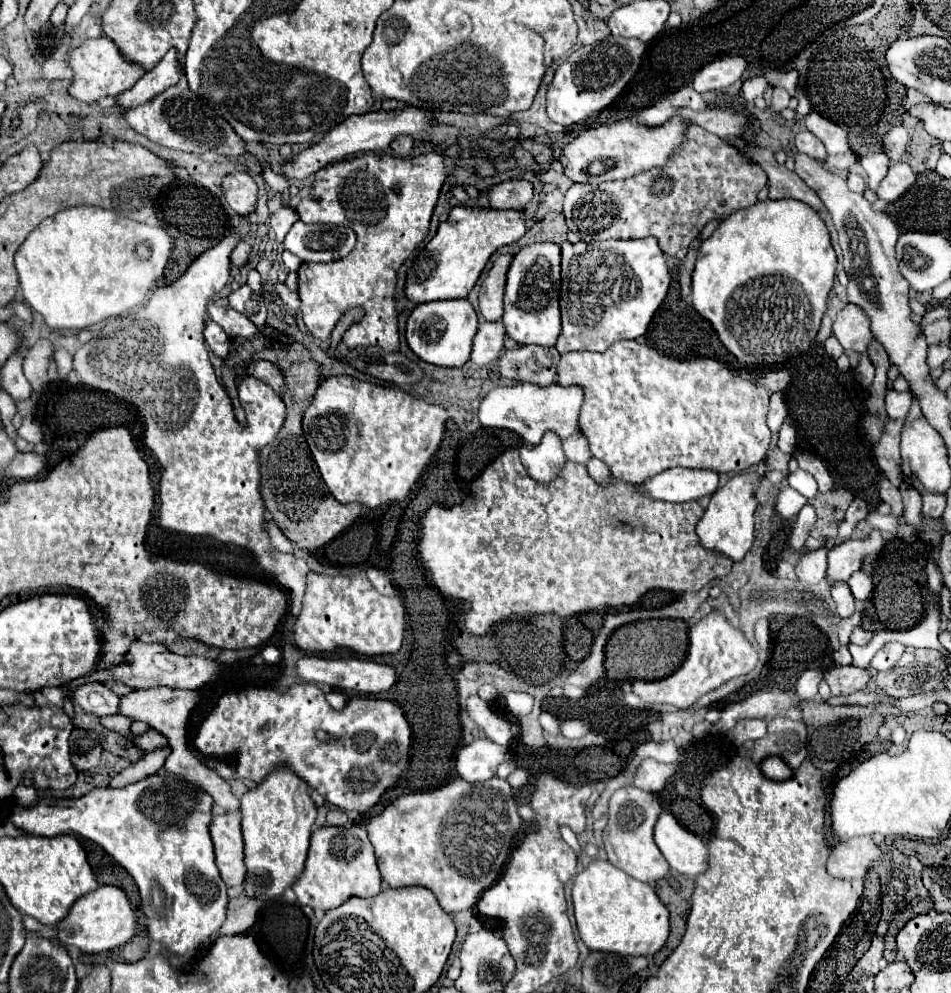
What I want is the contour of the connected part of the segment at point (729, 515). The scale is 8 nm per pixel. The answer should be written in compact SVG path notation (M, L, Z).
M757 471L739 473L711 495L711 503L697 525L697 535L707 549L725 553L733 561L741 561L747 555L755 539L755 509L759 505L759 501L755 499L755 491L761 481L763 477Z

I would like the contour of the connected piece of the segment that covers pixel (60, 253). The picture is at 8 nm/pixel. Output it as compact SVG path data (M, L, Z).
M69 207L65 209L63 213L55 213L53 219L45 219L27 239L25 243L17 249L15 253L15 269L19 273L19 287L21 287L21 295L23 299L37 311L43 315L45 323L51 327L51 329L85 329L89 325L95 325L99 321L105 321L109 317L119 317L123 313L127 313L129 309L141 305L145 301L145 295L147 291L155 285L155 281L163 275L165 267L167 267L167 261L171 257L171 249L173 249L173 239L171 235L161 229L161 227L149 227L145 223L137 223L133 219L123 219L119 217L117 213L113 211L107 211L107 209L101 209L101 207Z

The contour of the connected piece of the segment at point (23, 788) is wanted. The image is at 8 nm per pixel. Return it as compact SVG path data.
M17 785L17 789L15 789L15 793L13 793L13 797L15 797L15 801L19 803L19 805L23 805L23 807L29 807L35 799L37 799L37 787L35 785Z

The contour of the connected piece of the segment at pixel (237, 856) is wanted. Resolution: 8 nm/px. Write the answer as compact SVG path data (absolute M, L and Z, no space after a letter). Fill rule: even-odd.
M225 813L211 821L211 839L215 843L215 861L227 887L237 887L245 881L247 867L243 855L241 819L237 813Z

